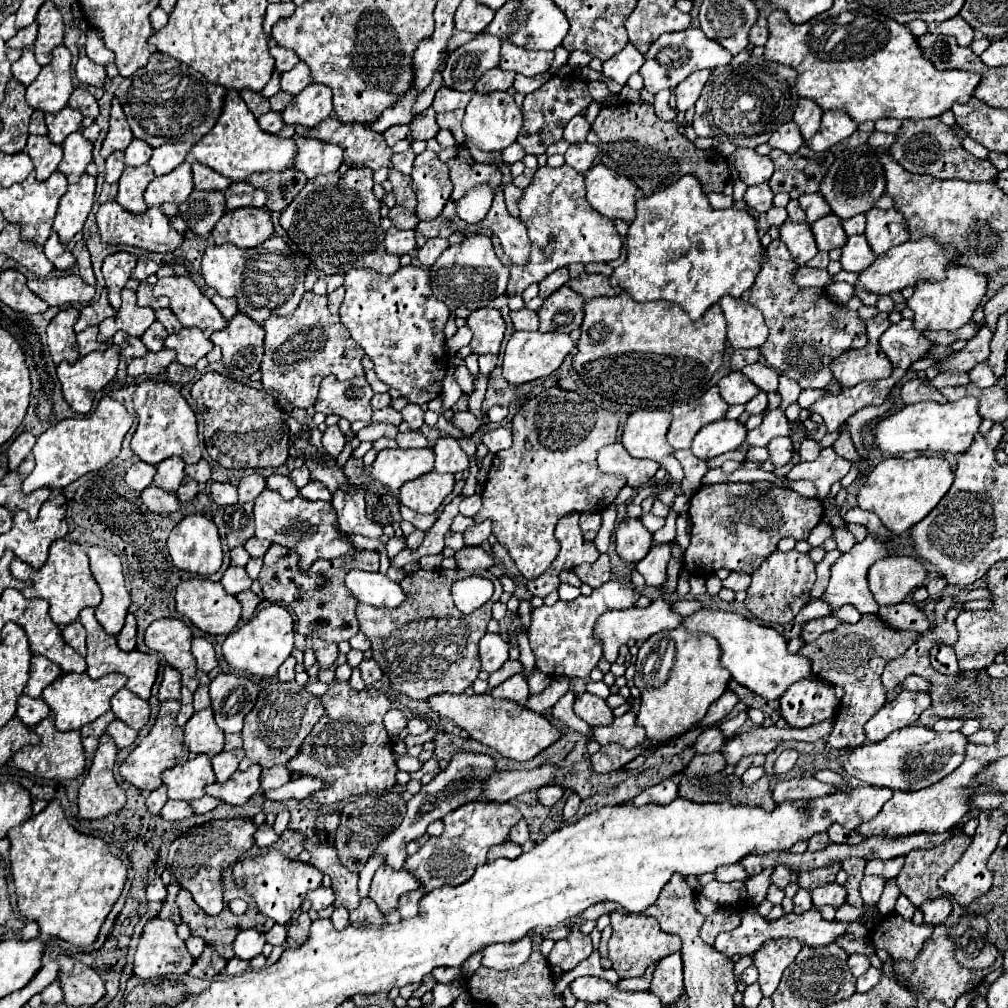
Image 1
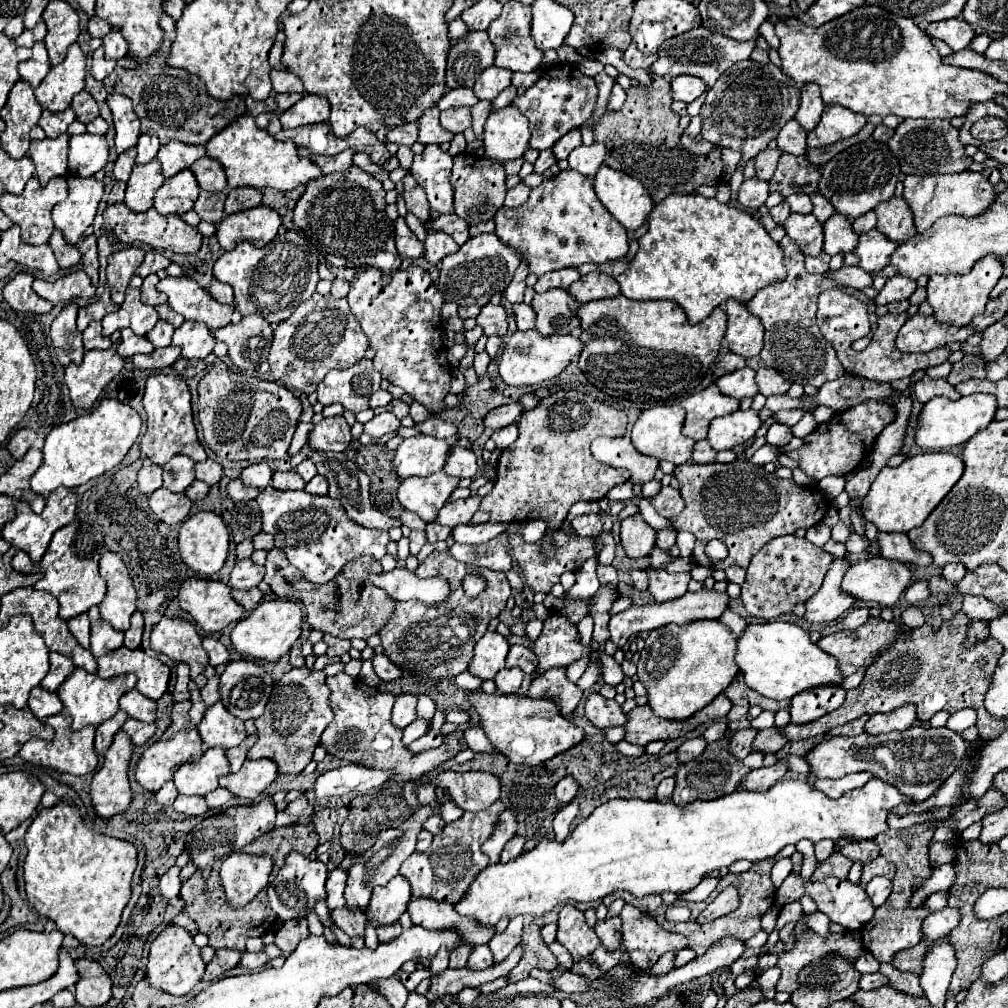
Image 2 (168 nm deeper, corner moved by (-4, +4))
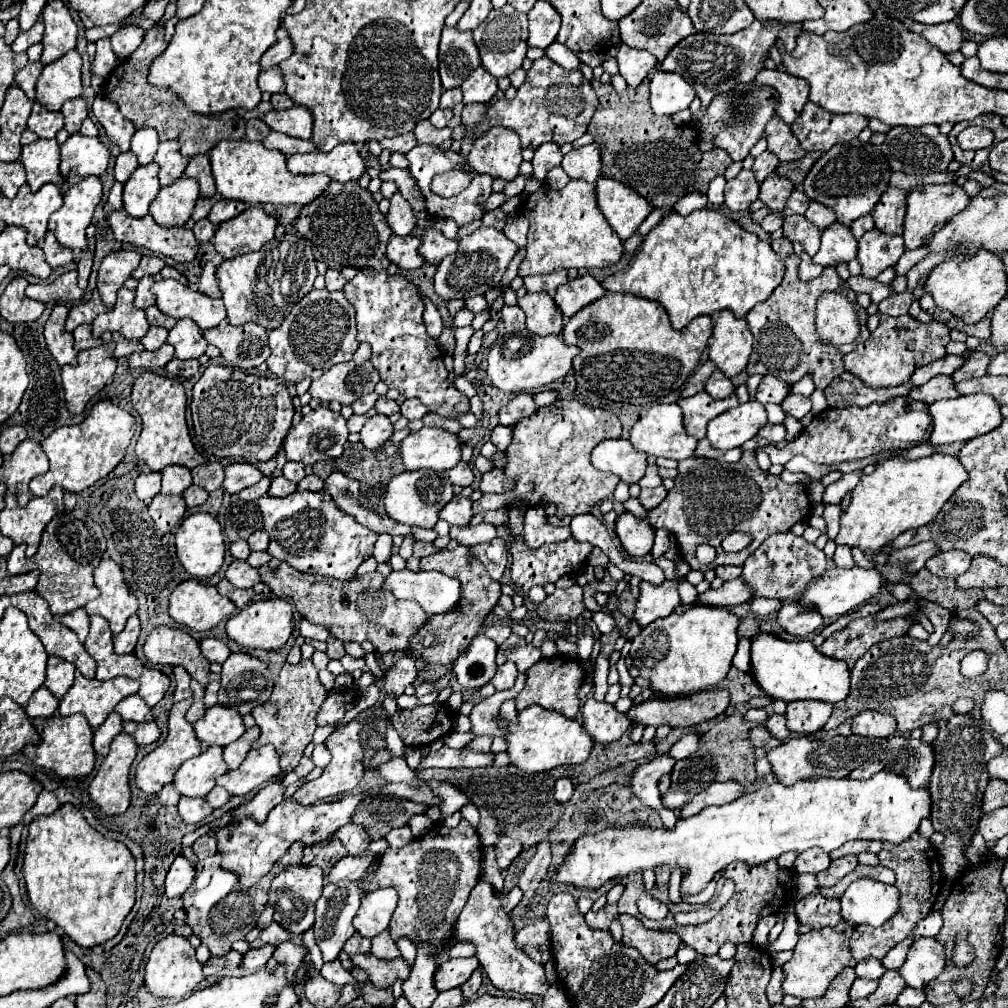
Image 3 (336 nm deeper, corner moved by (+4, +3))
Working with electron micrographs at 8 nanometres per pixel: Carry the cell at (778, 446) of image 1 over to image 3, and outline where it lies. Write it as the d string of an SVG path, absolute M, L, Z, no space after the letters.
M766 423L758 433L760 433L760 437L764 437L768 443L780 443L780 441L784 441L784 437L786 437L786 427L784 427L784 425Z

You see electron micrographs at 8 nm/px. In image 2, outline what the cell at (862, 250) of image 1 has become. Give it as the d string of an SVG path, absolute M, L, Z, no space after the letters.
M870 230L860 236L854 254L860 258L862 270L878 272L890 264L888 258L894 254L896 246L896 242L888 242L888 238L884 238L884 234L880 234L878 230Z

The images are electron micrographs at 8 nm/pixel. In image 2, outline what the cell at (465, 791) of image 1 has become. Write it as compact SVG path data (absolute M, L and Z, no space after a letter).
M420 806L418 812L414 812L402 826L398 828L392 828L392 830L384 830L380 832L380 838L376 840L376 844L364 852L364 856L360 856L354 866L350 868L350 878L348 878L348 884L346 884L346 892L344 892L344 898L346 898L346 904L344 908L346 910L362 910L366 912L366 906L370 902L370 896L372 896L372 890L376 886L386 886L390 878L394 878L404 862L404 858L408 858L408 854L414 852L416 848L416 834L422 830L422 822L432 816L432 814L440 814L440 808L428 808L428 806Z

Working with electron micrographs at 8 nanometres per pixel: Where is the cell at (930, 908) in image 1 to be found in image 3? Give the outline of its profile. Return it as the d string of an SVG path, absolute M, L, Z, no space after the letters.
M916 937L910 945L906 963L900 969L908 987L924 989L946 967L944 945L936 937Z

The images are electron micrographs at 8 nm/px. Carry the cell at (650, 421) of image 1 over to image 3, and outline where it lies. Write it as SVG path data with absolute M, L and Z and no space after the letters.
M672 403L650 407L648 413L632 427L630 443L640 453L682 461L686 459L684 455L692 457L698 439L686 435L682 411L676 403Z

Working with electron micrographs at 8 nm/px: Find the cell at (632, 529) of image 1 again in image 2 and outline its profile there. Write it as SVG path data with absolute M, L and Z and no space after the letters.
M634 514L622 520L620 542L630 558L642 558L652 552L654 542L656 542L656 532L652 530L652 526L644 522L640 514Z

